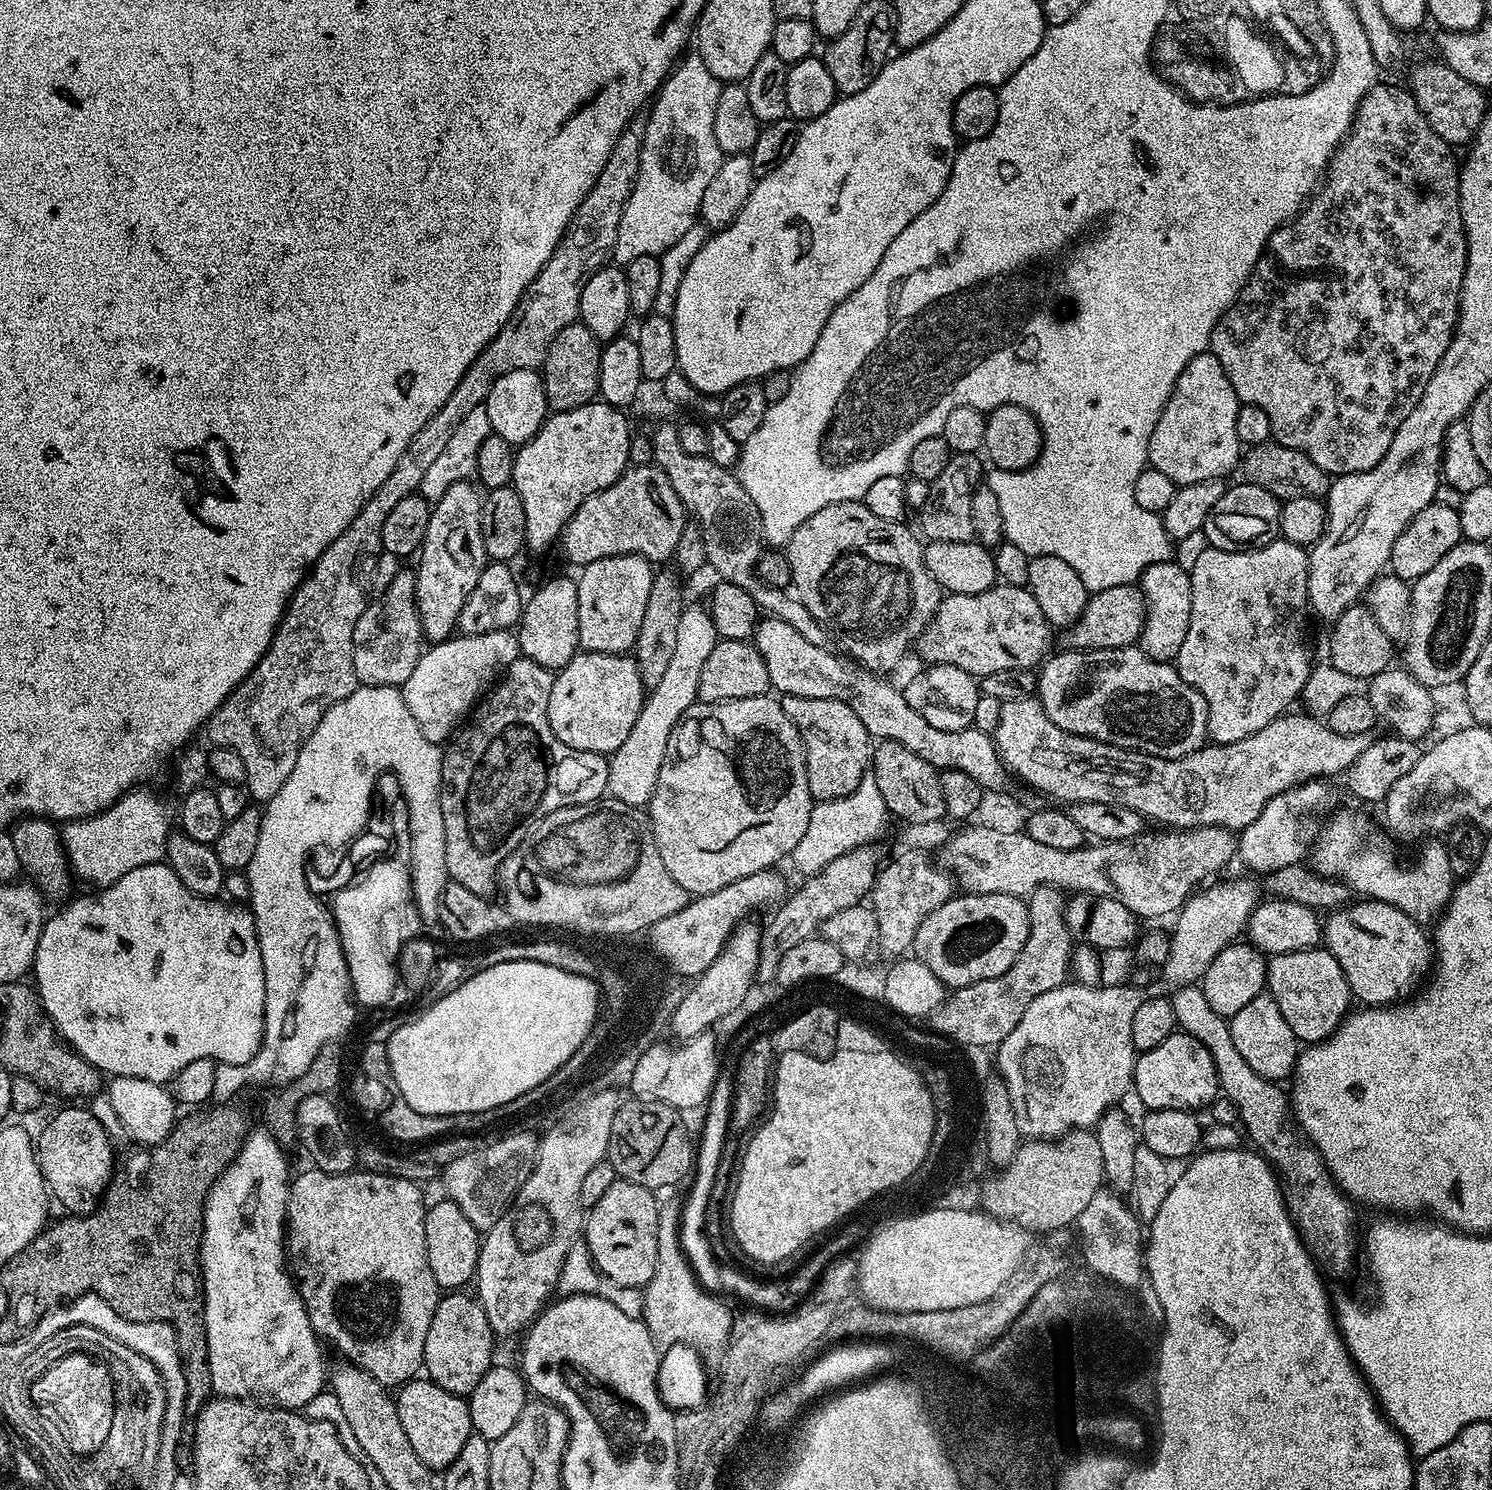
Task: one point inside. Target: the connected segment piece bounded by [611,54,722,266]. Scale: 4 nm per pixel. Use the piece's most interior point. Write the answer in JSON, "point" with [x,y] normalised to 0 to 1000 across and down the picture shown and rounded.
{"point":[456,104]}

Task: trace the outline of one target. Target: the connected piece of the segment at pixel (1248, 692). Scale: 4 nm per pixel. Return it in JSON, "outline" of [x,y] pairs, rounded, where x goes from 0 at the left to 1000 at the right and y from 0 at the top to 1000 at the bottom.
{"outline":[[[856,361],[851,365],[837,366],[833,369],[824,368],[814,368],[810,366],[804,372],[803,377],[798,384],[799,388],[799,409],[798,409],[798,423],[795,423],[795,431],[792,431],[792,436],[790,436],[787,448],[796,459],[800,460],[806,468],[808,468],[810,474],[810,497],[813,499],[826,499],[838,493],[843,493],[846,487],[851,487],[857,481],[861,480],[867,472],[871,470],[871,464],[875,460],[875,455],[878,455],[881,448],[879,435],[877,433],[877,370],[873,367],[864,362]]]}

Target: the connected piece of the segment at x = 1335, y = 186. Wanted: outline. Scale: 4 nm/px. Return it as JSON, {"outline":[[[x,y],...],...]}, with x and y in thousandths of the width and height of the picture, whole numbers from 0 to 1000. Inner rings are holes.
{"outline":[[[925,55],[915,63],[906,82],[906,88],[901,91],[901,96],[890,109],[889,120],[874,138],[871,144],[867,145],[853,158],[851,169],[855,171],[855,174],[846,173],[843,175],[830,200],[822,207],[812,222],[811,236],[816,240],[824,259],[828,262],[828,268],[832,271],[846,272],[851,280],[855,297],[874,303],[881,313],[886,313],[886,315],[893,321],[917,317],[926,310],[929,302],[932,302],[932,297],[934,297],[934,291],[937,291],[937,286],[942,283],[942,278],[948,275],[956,262],[956,256],[958,256],[958,251],[961,251],[966,238],[969,238],[979,211],[979,195],[984,175],[984,163],[979,143],[977,105],[976,107],[974,97],[961,90],[958,82],[956,82],[952,76],[948,64],[941,59]]]}

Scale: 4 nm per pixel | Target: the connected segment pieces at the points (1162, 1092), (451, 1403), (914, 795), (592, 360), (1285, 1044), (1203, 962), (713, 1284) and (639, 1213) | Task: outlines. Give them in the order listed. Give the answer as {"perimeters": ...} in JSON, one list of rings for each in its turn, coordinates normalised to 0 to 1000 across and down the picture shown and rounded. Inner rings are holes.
{"perimeters":[[[[790,691],[786,693],[784,697],[782,697],[782,699],[776,699],[773,705],[762,708],[761,717],[759,719],[759,723],[760,733],[764,735],[765,740],[767,741],[766,743],[769,745],[775,744],[784,744],[793,746],[805,745],[804,744],[808,743],[818,733],[818,725],[815,722],[814,710],[811,709],[811,705],[808,705],[808,702],[806,702],[806,699],[803,699],[798,694]]],[[[286,925],[274,926],[265,935],[264,939],[269,958],[272,960],[272,963],[282,981],[289,987],[301,985],[304,979],[307,979],[310,970],[312,970],[312,965],[318,962],[313,939],[302,936],[302,933],[296,933],[296,930]]],[[[592,497],[584,507],[583,517],[594,538],[596,546],[609,553],[625,553],[627,550],[633,550],[633,536],[630,527],[630,518],[623,514],[613,503],[607,503],[605,498]]],[[[388,216],[374,221],[374,227],[369,230],[369,235],[363,245],[363,254],[366,270],[370,277],[385,275],[400,268],[402,262],[402,234],[403,229],[392,217]]],[[[845,667],[830,678],[823,685],[824,697],[827,697],[827,702],[832,710],[835,710],[835,715],[840,718],[847,725],[861,726],[867,721],[870,708],[870,699],[867,691],[859,683],[859,678],[857,678],[857,672],[851,667]]],[[[820,591],[818,593],[815,593],[810,593],[806,597],[797,601],[793,609],[788,615],[788,617],[789,617],[788,623],[785,623],[784,626],[784,640],[779,648],[779,652],[780,652],[781,656],[786,660],[786,662],[801,661],[806,656],[807,652],[811,648],[811,646],[814,646],[816,640],[822,634],[826,633],[830,629],[828,628],[830,626],[832,628],[836,623],[836,617],[839,615],[839,612],[842,607],[845,606],[846,596],[842,591],[842,593],[839,591]]],[[[483,712],[481,716],[479,728],[475,736],[475,740],[472,743],[472,753],[469,760],[469,766],[466,769],[465,776],[465,785],[464,787],[464,796],[461,803],[456,809],[456,814],[456,837],[460,844],[464,853],[469,860],[470,864],[475,867],[482,869],[495,870],[505,877],[509,879],[529,881],[536,877],[540,872],[540,870],[545,866],[546,862],[549,860],[550,855],[558,848],[558,846],[563,844],[570,840],[572,836],[574,836],[581,830],[582,824],[574,819],[568,819],[563,825],[563,828],[558,830],[552,836],[550,837],[542,846],[540,845],[535,852],[529,857],[521,858],[520,861],[509,860],[507,857],[497,854],[487,848],[483,848],[479,844],[477,837],[475,835],[475,829],[473,828],[473,809],[475,808],[476,799],[478,798],[479,791],[481,790],[481,780],[483,779],[483,774],[487,768],[487,762],[489,761],[490,744],[492,735],[493,721],[494,713]],[[539,872],[539,872],[538,872]]],[[[414,791],[409,799],[401,804],[399,809],[393,811],[390,822],[391,834],[394,836],[399,853],[415,864],[431,865],[436,858],[438,858],[441,847],[441,815],[443,812],[439,804],[437,799]]]]}

